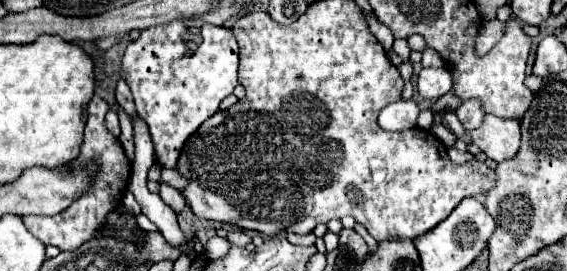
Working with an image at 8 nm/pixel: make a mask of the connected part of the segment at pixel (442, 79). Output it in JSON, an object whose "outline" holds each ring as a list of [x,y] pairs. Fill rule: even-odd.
{"outline":[[[423,68],[417,90],[425,100],[437,100],[451,90],[451,74],[447,68]]]}

